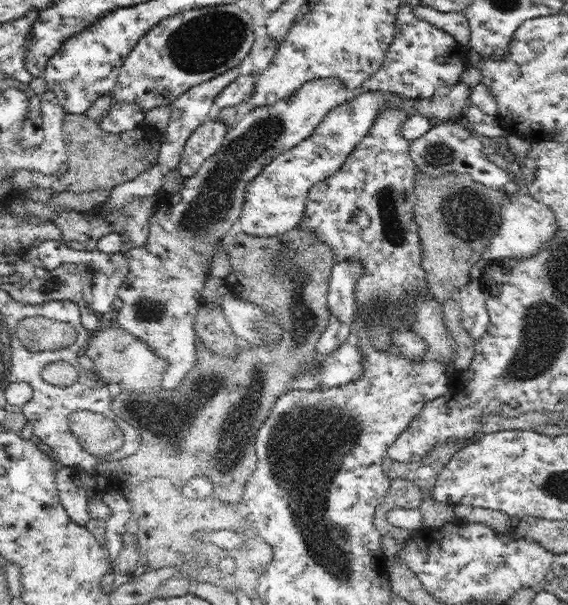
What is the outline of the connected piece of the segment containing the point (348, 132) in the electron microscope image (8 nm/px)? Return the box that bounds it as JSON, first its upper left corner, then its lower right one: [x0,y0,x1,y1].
[239,83,471,237]

